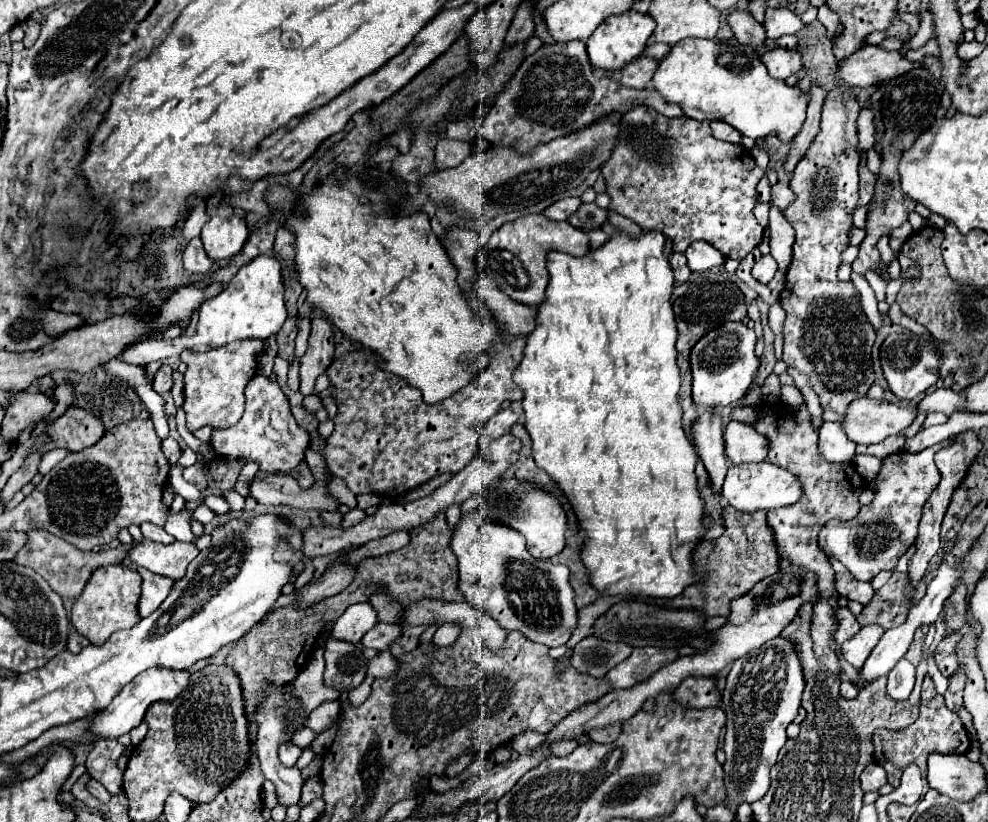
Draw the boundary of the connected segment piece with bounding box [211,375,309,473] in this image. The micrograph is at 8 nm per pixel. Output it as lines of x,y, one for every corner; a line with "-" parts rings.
255,375
245,387
245,413
237,425
217,429
211,439
211,447
223,459
245,459
259,461
259,469
265,473
289,473
303,461
309,447
309,433
297,425
291,415
289,399
275,381
263,375

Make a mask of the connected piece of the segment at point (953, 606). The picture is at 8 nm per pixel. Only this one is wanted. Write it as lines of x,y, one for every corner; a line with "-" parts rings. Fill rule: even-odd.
963,583
955,585
955,591
945,601
945,633
959,631
967,623
967,587

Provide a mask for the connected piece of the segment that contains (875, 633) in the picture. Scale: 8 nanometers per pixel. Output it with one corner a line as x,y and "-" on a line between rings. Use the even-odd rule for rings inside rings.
879,625
863,627
853,639
849,639
849,641
845,641
845,643
841,645
841,655
843,655
843,659
845,659
851,667
855,667
855,669
863,667
867,655
873,651
875,643
879,643
883,631
885,631
885,629
879,627

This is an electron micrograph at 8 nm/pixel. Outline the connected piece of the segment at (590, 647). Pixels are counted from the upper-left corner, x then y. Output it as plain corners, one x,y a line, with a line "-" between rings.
585,637
579,641
571,655
571,665
585,675
603,677
607,673
607,665
617,665
629,657
633,651
627,643
607,643
597,637

